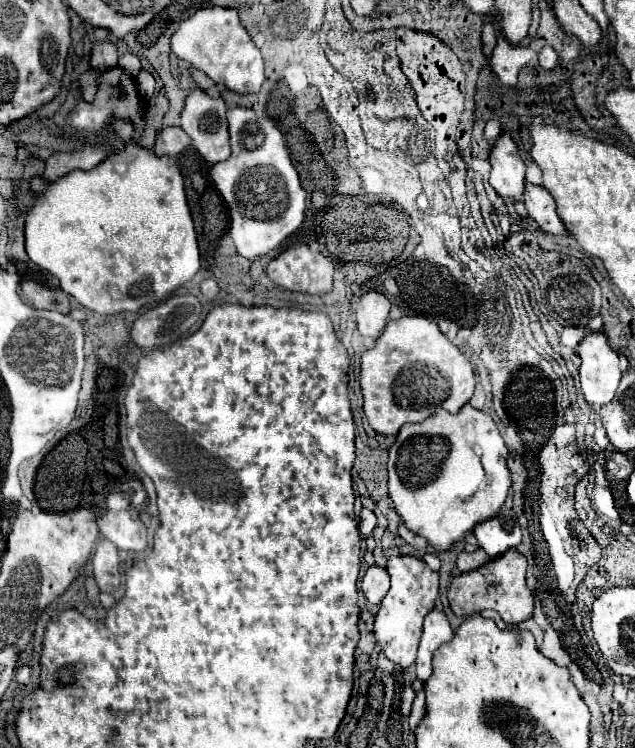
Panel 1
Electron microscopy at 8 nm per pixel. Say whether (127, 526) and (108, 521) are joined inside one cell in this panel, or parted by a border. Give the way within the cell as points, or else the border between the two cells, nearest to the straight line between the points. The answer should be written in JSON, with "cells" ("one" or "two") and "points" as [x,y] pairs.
{"cells":"one","points":[[118,520]]}

